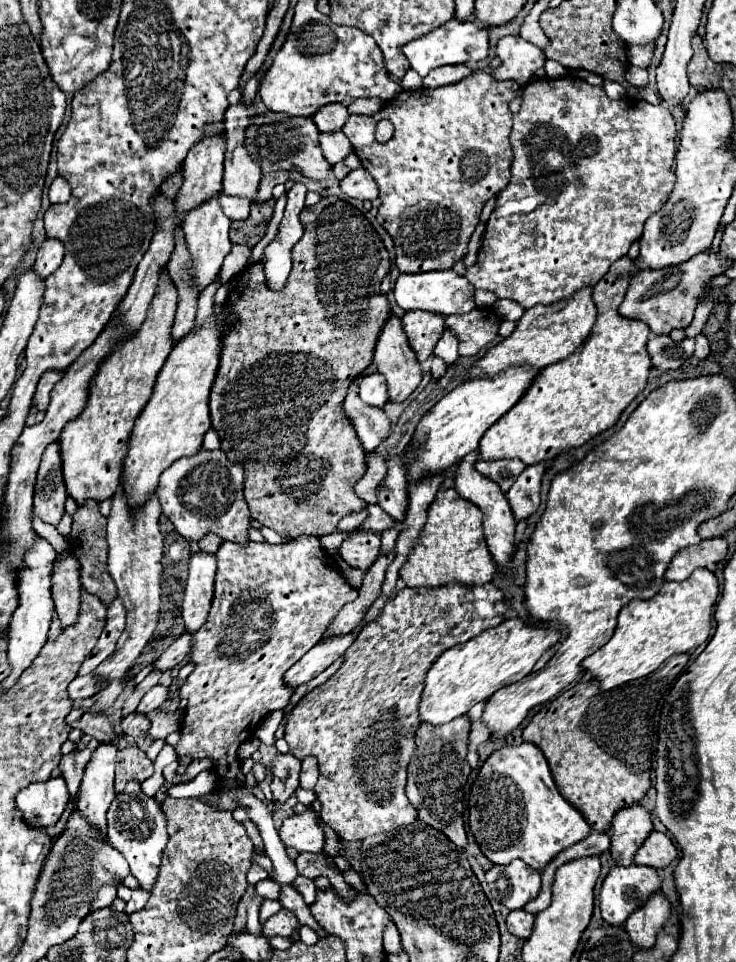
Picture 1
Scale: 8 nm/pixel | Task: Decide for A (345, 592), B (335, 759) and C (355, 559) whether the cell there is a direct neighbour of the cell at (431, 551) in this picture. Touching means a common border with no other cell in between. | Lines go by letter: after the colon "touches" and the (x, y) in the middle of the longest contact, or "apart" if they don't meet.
A: apart
B: touches (447, 584)
C: apart

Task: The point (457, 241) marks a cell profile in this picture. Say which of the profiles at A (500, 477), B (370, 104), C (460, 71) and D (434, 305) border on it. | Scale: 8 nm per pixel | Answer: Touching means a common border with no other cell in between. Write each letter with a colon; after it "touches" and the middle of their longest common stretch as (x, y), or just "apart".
A: apart
B: touches (369, 115)
C: touches (446, 85)
D: touches (426, 271)

